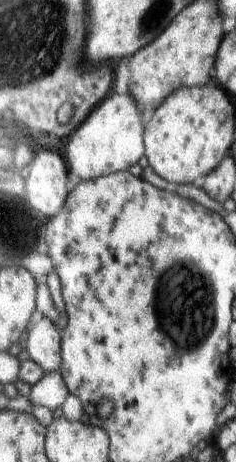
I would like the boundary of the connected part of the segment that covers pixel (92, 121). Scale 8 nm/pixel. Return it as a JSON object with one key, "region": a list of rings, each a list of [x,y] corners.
{"region":[[[129,93],[109,95],[69,135],[65,147],[69,175],[77,176],[80,180],[91,180],[128,170],[144,155],[144,127],[139,109]]]}

